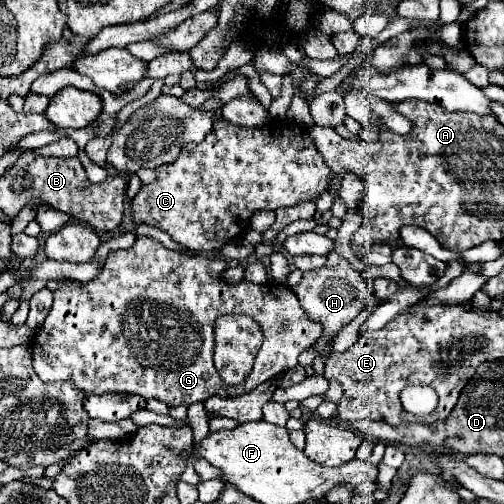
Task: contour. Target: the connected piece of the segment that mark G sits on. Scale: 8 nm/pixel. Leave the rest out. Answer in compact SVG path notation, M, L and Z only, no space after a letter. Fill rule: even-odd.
M137 236L135 244L129 248L129 250L115 250L115 252L109 252L107 256L107 262L101 270L101 274L87 282L87 284L79 284L79 282L65 282L61 280L59 282L59 288L53 292L53 306L51 306L51 312L47 314L43 326L37 330L37 336L35 336L35 342L37 346L33 346L33 368L37 372L37 376L43 380L43 382L57 382L57 380L65 380L65 382L73 382L79 390L83 392L93 392L93 394L105 394L105 392L125 392L125 394L137 394L137 396L143 396L143 398L157 398L161 402L165 402L167 406L177 406L177 404L185 404L189 406L191 402L203 402L205 398L217 394L217 396L239 396L239 394L245 394L249 392L251 388L259 386L261 382L267 382L267 380L273 380L277 378L281 372L285 370L291 370L297 366L297 356L301 354L303 348L311 346L313 342L317 342L321 338L321 332L323 332L323 326L315 320L311 320L301 304L299 304L299 298L297 294L287 286L287 284L277 284L277 282L265 282L265 284L253 284L253 282L239 282L239 284L225 284L221 280L221 272L225 270L225 262L223 260L209 260L207 256L187 256L187 254L181 254L181 252L173 252L169 248L165 248L159 240L151 238L151 236ZM225 314L247 314L251 316L263 330L263 336L265 336L265 342L261 344L259 348L259 354L255 358L255 366L253 366L253 372L249 374L249 378L245 380L245 384L239 384L237 388L225 388L223 382L219 382L219 374L213 366L213 348L215 348L215 338L213 338L213 326L215 326L215 320L219 316L225 316Z

